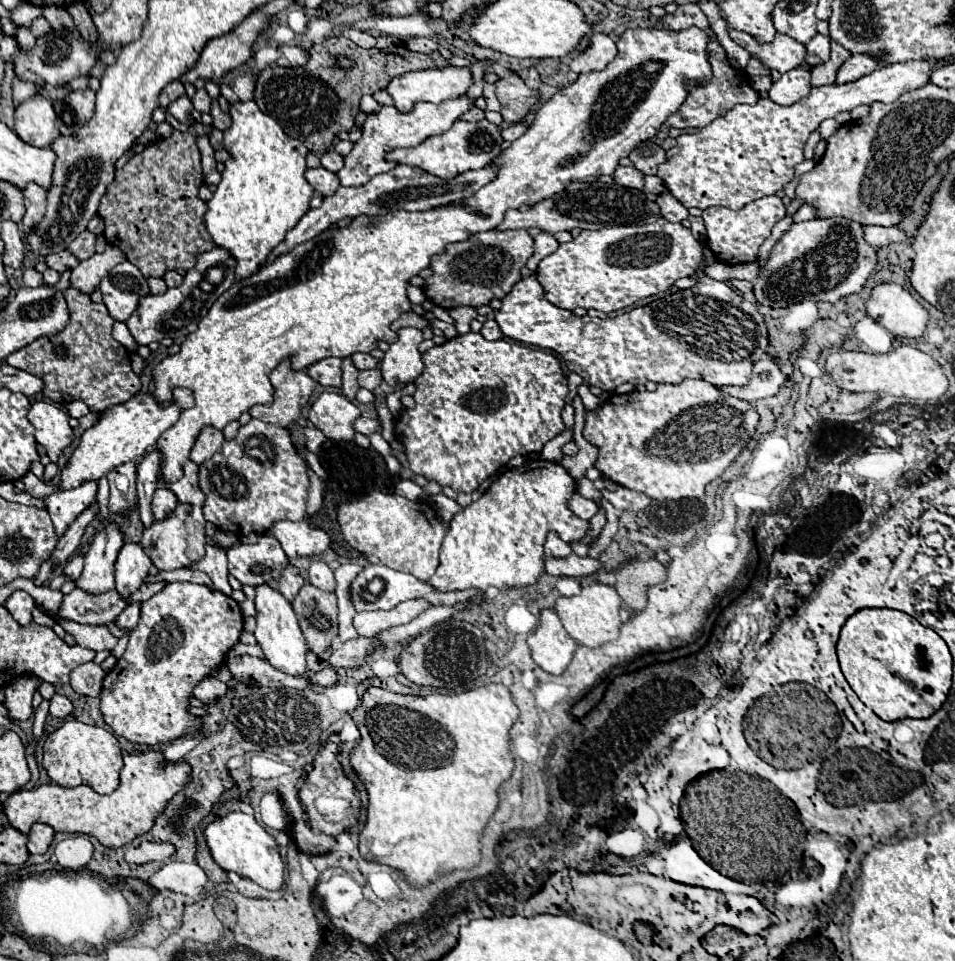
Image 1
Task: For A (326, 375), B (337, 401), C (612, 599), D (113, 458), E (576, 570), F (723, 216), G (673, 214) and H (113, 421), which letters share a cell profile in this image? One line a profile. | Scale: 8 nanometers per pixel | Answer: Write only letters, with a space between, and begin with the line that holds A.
A
B
C
D H
E
F
G

